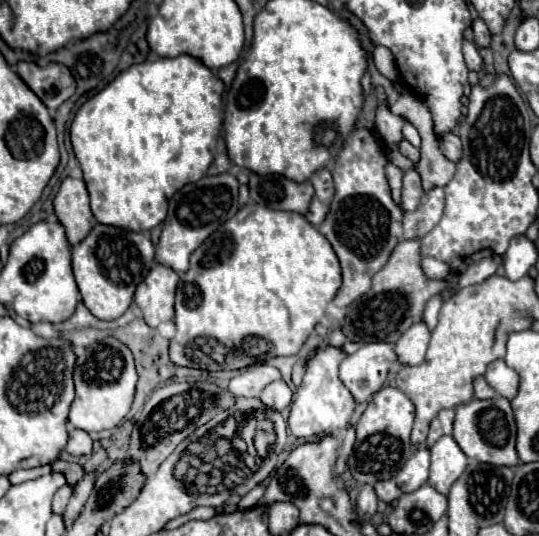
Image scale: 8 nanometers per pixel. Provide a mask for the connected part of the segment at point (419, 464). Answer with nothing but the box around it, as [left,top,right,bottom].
[394,448,430,492]

